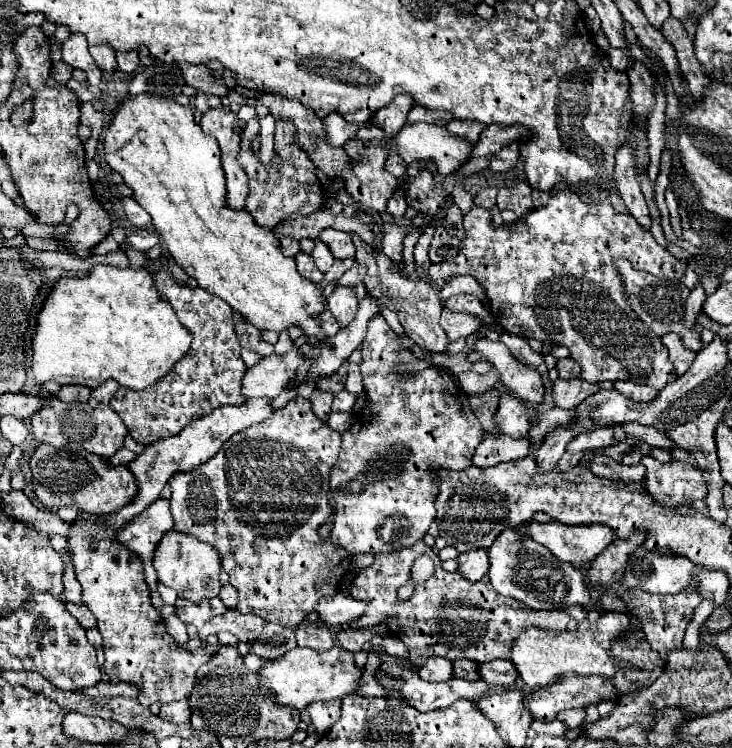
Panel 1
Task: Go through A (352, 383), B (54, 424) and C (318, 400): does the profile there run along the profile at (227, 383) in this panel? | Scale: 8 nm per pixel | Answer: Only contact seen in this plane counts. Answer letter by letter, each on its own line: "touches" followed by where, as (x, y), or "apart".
A: apart
B: touches (119, 417)
C: apart

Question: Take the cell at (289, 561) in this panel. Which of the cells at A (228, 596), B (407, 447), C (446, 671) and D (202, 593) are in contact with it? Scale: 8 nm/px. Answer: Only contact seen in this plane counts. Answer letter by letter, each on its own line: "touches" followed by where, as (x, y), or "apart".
A: touches (236, 592)
B: touches (334, 465)
C: apart
D: touches (204, 542)

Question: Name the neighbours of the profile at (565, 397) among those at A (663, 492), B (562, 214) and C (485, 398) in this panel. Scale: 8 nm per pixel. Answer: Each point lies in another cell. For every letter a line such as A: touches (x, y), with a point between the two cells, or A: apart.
A: apart
B: touches (587, 381)
C: apart

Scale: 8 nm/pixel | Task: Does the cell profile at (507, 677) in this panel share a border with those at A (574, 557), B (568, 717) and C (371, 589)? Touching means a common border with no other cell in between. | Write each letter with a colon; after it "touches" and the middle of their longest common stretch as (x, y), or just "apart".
A: apart
B: apart
C: touches (493, 660)

